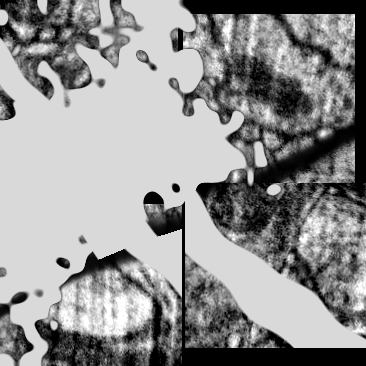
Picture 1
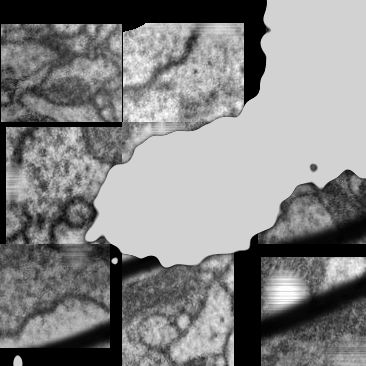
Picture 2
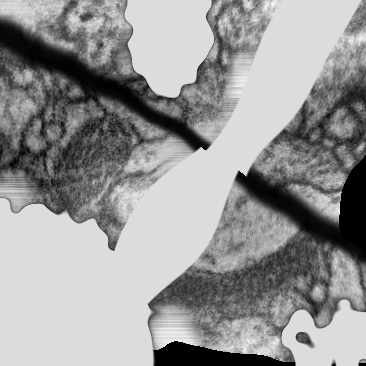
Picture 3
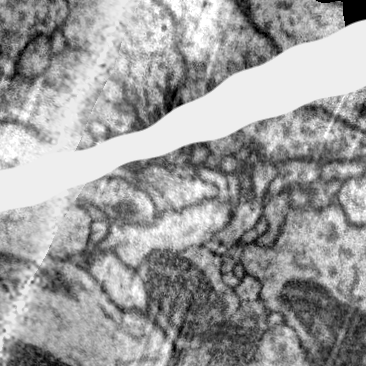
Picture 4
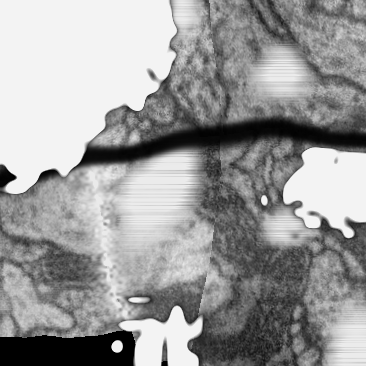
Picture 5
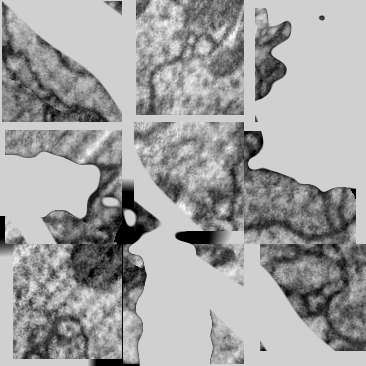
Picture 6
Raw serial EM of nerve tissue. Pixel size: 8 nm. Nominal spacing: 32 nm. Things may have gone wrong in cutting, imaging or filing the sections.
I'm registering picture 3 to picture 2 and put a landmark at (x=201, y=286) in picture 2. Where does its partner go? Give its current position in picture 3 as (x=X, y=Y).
(x=324, y=254)

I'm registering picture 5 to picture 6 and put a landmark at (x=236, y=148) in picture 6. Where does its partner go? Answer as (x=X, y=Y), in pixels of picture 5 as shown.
(x=226, y=71)

